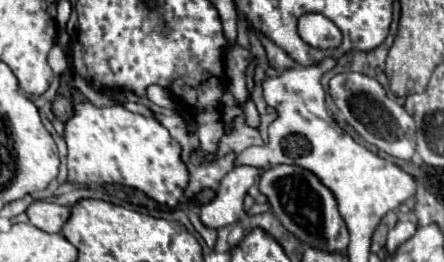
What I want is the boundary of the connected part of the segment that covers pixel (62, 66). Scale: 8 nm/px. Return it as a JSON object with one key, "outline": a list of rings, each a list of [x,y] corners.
{"outline":[[[55,44],[53,50],[49,52],[49,66],[58,75],[63,74],[68,68],[68,60],[65,58],[65,54],[63,54],[63,50],[61,50],[59,44]]]}

